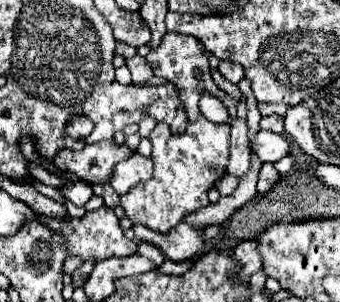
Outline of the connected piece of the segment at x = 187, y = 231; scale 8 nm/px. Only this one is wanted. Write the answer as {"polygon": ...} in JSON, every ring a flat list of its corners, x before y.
{"polygon":[[181,223,167,235,155,233,143,225,133,225,133,233,137,241,157,245,167,255,167,259,171,257,173,261,187,261,203,251,205,227,195,227,191,223]]}

